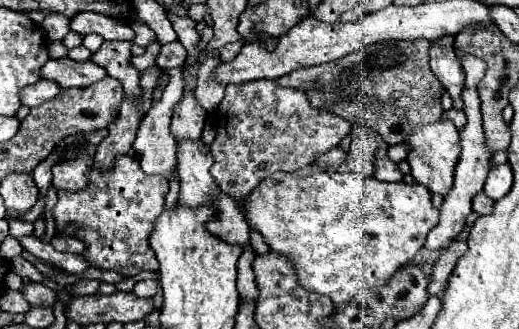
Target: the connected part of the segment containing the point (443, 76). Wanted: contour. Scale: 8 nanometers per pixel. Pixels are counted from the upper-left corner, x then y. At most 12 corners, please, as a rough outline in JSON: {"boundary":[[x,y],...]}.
{"boundary":[[454,37],[432,43],[430,67],[462,111],[464,69]]}

